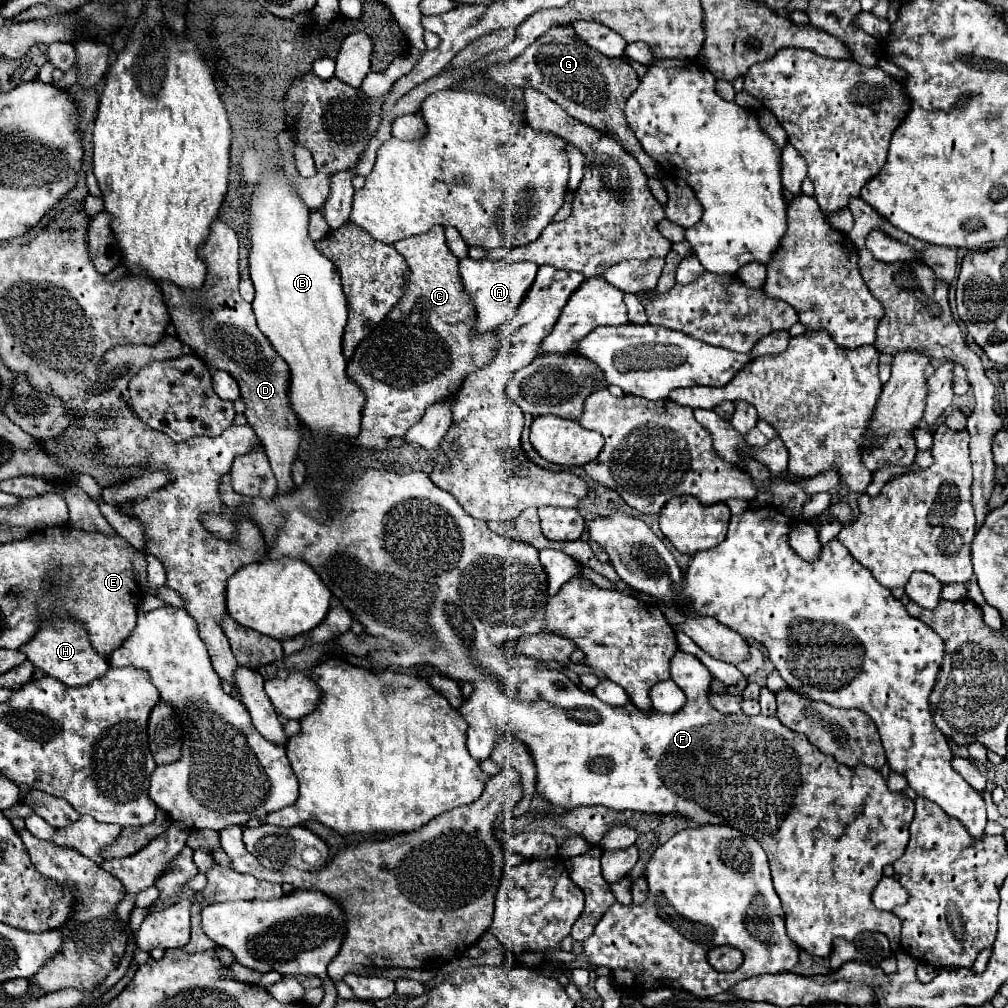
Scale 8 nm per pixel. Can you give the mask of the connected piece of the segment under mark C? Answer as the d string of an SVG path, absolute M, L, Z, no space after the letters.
M436 225L422 235L406 237L402 241L396 241L394 247L406 257L412 271L408 291L402 295L400 303L388 313L386 321L382 321L366 339L360 341L354 357L348 363L350 379L354 379L366 393L366 403L362 409L362 429L352 445L368 449L386 449L386 441L390 437L404 437L406 431L424 417L428 405L442 401L450 393L456 393L464 377L492 361L494 353L498 351L494 331L482 333L482 337L474 333L474 305L470 305L470 297L466 297L466 291L462 289L458 257L454 257L454 253L450 253L446 245L444 227Z

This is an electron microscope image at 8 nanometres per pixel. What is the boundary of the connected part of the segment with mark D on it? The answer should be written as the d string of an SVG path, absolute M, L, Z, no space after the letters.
M220 219L214 221L208 241L200 247L200 257L208 265L206 283L200 289L180 289L172 283L160 283L164 301L170 311L170 319L176 327L178 339L194 349L214 369L228 371L240 385L242 399L246 401L246 419L262 441L270 459L272 471L278 481L278 493L290 493L296 489L290 467L296 459L302 439L300 423L288 405L288 381L290 371L286 361L278 357L270 341L258 329L252 305L238 293L238 237Z

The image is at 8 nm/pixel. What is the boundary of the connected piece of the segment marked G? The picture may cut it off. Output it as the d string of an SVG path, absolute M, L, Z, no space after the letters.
M554 25L554 29L546 31L526 51L522 51L520 57L490 65L490 69L484 69L484 75L504 87L534 87L536 91L548 95L570 117L618 139L620 145L638 159L648 177L658 175L658 163L636 141L634 131L628 127L624 117L626 99L634 93L640 81L636 71L624 57L612 59L596 49L590 49L590 45L586 45L570 25Z

